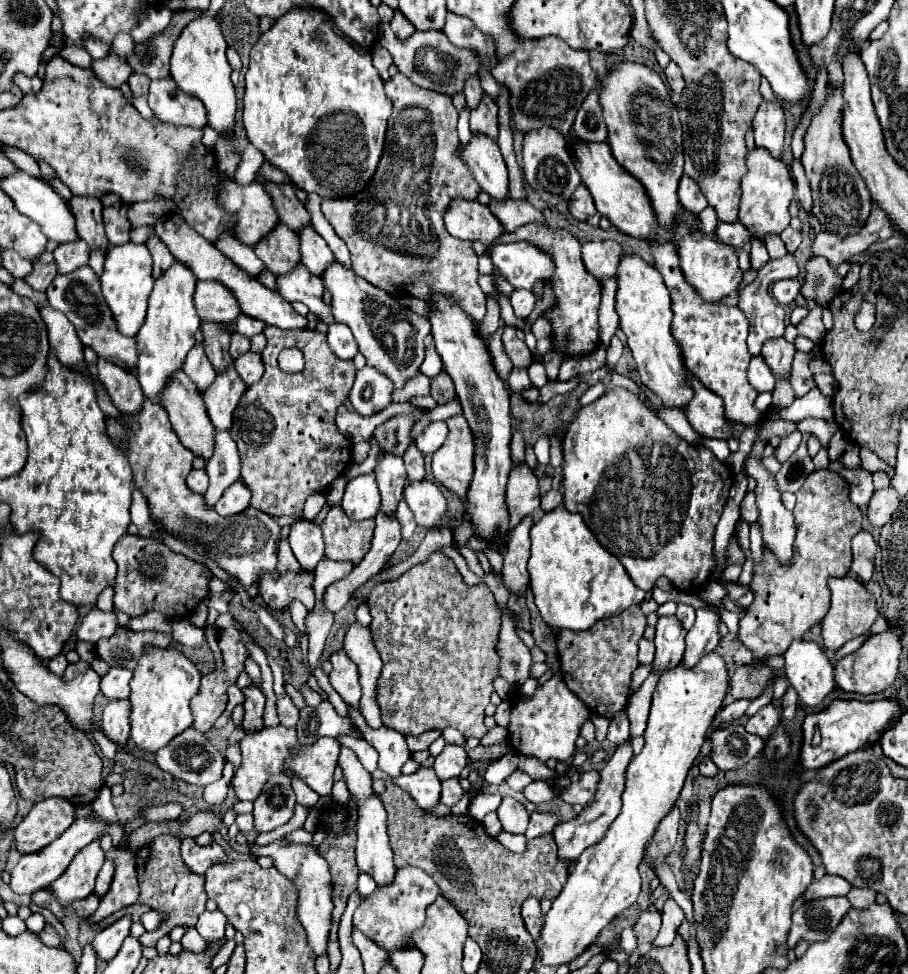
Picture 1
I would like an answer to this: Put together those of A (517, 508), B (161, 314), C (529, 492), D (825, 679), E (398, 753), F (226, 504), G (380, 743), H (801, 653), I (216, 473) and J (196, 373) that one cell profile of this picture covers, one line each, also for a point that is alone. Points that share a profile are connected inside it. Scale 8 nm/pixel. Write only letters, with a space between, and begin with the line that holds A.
A C
B
D H
E G
F
I
J

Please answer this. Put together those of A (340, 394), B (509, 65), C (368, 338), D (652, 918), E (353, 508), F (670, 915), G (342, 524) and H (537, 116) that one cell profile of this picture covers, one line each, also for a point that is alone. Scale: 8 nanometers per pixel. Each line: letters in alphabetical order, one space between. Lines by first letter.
A
B H
C
D
E
F
G

